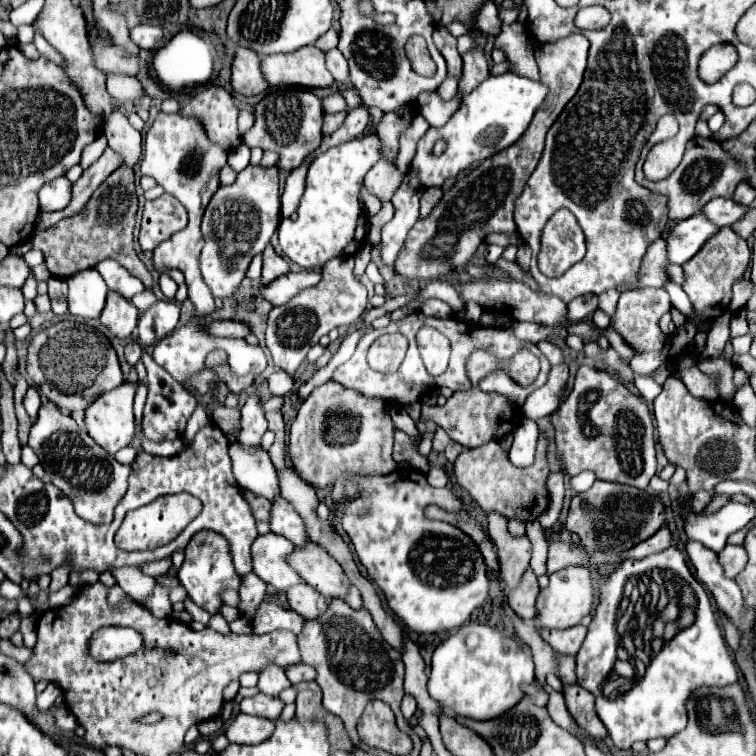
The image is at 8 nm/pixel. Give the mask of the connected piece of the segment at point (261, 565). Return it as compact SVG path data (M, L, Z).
M274 532L260 534L252 544L252 572L278 592L300 584L300 576L286 562L286 552L292 548L292 542L284 540L284 536Z

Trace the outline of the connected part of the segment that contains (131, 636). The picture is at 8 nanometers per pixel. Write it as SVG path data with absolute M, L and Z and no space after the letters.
M100 628L88 642L88 654L98 662L112 662L136 652L140 644L140 634L132 628Z

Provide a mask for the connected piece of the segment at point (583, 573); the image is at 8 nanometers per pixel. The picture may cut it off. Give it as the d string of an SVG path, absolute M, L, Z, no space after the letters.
M572 566L550 574L548 588L542 588L536 598L536 618L534 626L538 630L566 630L578 626L582 618L592 610L596 602L596 588L592 582L592 574L586 566Z

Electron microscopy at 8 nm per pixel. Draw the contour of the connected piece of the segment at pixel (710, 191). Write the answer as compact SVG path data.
M664 114L664 116L658 120L656 130L654 130L652 136L648 138L648 142L644 144L642 156L640 156L638 164L636 164L636 182L642 184L642 186L646 186L648 190L658 192L658 194L662 194L662 196L668 198L668 218L670 218L672 222L680 222L680 220L686 220L686 218L692 216L692 214L698 214L700 208L702 208L708 200L712 200L712 198L718 198L718 196L722 196L722 198L732 198L734 188L736 188L736 186L740 184L740 180L744 178L744 168L742 168L742 164L736 162L736 160L732 160L732 156L728 156L728 154L722 150L722 146L720 146L718 142L714 142L712 138L694 136L694 138L686 144L686 152L684 152L684 158L682 158L680 166L678 166L666 180L660 180L660 182L650 182L650 180L646 180L644 174L642 174L642 164L644 164L644 160L646 160L648 150L650 150L654 144L658 144L658 142L662 142L662 140L666 140L666 138L672 138L676 132L678 132L678 122L676 122L676 118L674 118L672 114Z

